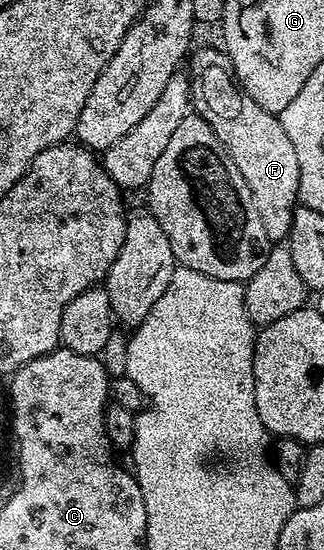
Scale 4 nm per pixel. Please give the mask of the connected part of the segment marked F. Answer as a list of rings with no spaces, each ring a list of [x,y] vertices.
[[[192,50],[189,55],[189,78],[191,80],[191,106],[194,114],[200,115],[213,129],[217,141],[229,153],[233,165],[245,177],[253,206],[265,233],[272,241],[283,241],[291,234],[293,213],[299,198],[299,166],[293,141],[285,133],[282,118],[276,112],[261,109],[253,97],[249,97],[239,86],[231,58],[222,50]]]

